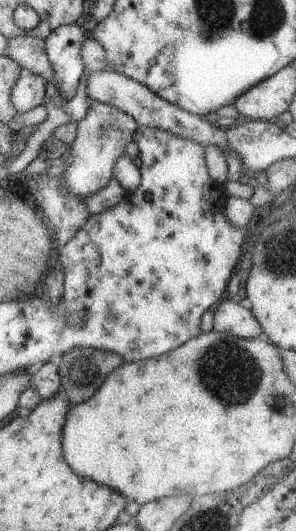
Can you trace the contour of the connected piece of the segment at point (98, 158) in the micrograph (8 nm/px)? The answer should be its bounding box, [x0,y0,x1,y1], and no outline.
[60,101,138,199]

